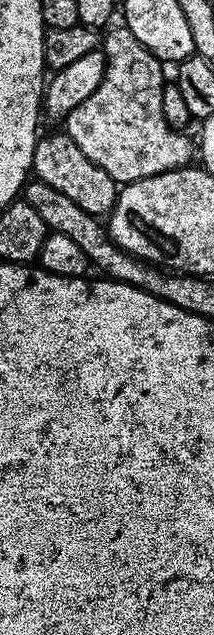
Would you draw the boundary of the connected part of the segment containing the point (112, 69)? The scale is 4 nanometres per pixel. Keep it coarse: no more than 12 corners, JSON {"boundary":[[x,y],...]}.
{"boundary":[[129,28],[63,131],[124,186],[186,167],[167,77]]}

